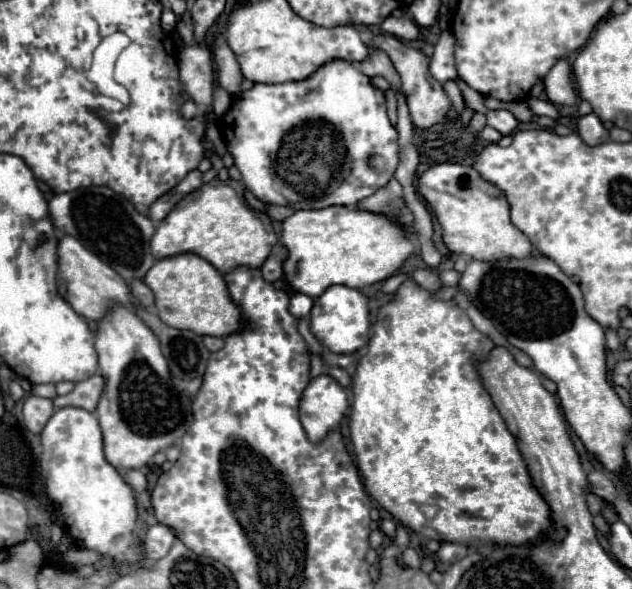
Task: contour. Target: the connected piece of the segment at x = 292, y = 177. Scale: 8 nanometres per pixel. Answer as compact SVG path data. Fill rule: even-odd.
M328 60L306 80L254 84L250 90L244 90L234 98L232 106L220 120L220 128L228 152L234 156L234 166L242 176L242 184L258 200L266 204L290 206L294 210L316 210L338 204L356 206L360 200L386 186L400 162L398 132L388 120L384 92L370 82L370 76L362 74L354 64L346 60ZM302 122L306 122L306 172L276 172L272 164L282 146L282 138L290 132L292 126ZM328 124L336 128L336 134L330 134L326 130Z

